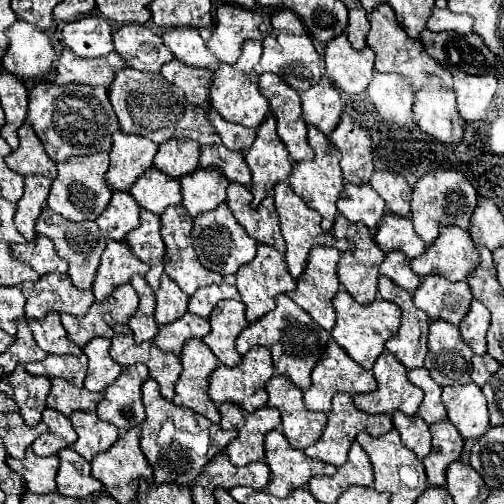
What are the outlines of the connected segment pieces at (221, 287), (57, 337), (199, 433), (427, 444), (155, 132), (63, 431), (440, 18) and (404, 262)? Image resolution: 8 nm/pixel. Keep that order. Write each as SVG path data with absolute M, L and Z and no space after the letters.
M227 282L199 288L195 292L195 296L189 298L189 312L199 316L199 318L209 318L211 310L217 306L217 302L235 298L235 294L237 294L237 288L227 284Z
M47 314L43 320L29 320L29 328L39 348L45 350L47 354L79 356L79 352L83 352L67 338L67 332L59 320L59 314Z
M151 378L143 382L141 392L147 412L147 420L141 426L141 450L153 468L155 484L175 482L179 486L195 486L199 472L203 472L215 454L221 454L227 444L235 440L235 432L223 432L219 424L209 422L205 416L167 402L159 392L157 382Z
M401 412L393 414L393 426L401 434L401 442L411 448L419 460L423 460L431 450L431 434L427 424L419 416L405 416Z
M129 66L115 74L109 86L109 102L119 118L123 134L139 134L151 138L151 142L165 142L169 138L195 140L201 146L221 144L215 128L207 122L205 114L211 108L207 102L203 106L191 106L185 100L183 90L169 84L161 74L131 70Z
M47 408L43 412L43 422L47 424L49 430L45 434L41 434L31 446L37 456L57 456L59 450L63 450L75 442L77 434L67 416L59 414L57 410Z
M435 8L429 22L427 22L427 28L433 30L433 32L441 32L441 30L455 30L455 32L473 32L473 18L467 16L467 14L453 14L451 10L439 10Z
M393 250L385 256L385 260L379 266L379 274L391 278L397 286L401 286L403 290L407 290L409 294L413 294L419 288L419 276L411 272L409 260L407 256L403 256L399 250Z

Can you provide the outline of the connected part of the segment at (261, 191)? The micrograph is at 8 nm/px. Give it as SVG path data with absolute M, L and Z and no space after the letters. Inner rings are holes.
M267 116L265 122L257 128L257 138L245 152L245 162L253 174L251 206L255 208L263 198L269 196L273 186L285 182L293 170L287 148L277 136L277 122L273 116Z

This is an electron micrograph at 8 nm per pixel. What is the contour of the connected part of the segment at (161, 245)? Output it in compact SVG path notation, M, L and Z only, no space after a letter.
M141 210L139 228L135 228L127 234L129 250L139 260L149 264L149 272L147 272L145 280L149 282L149 286L153 290L159 290L159 278L161 278L163 266L165 266L165 242L161 240L159 230L161 230L159 216L151 214L147 210Z

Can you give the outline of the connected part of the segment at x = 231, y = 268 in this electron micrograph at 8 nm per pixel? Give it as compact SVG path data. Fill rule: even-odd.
M221 204L215 210L197 216L195 222L193 222L191 238L193 238L193 248L195 248L197 256L199 256L199 262L205 268L209 268L209 270L213 270L213 272L217 272L221 276L235 274L243 264L251 262L255 258L255 252L257 252L257 240L253 240L243 230L243 226L235 220L235 216L227 208L227 204Z

